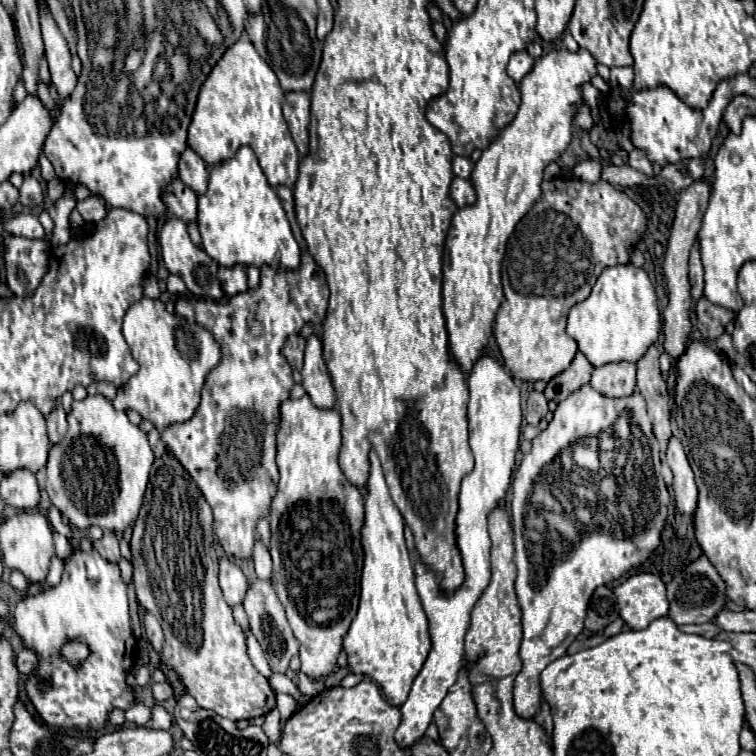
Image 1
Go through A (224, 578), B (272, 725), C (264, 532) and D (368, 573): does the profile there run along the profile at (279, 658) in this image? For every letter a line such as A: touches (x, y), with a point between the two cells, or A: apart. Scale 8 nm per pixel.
A: touches (246, 592)
B: apart
C: apart
D: apart

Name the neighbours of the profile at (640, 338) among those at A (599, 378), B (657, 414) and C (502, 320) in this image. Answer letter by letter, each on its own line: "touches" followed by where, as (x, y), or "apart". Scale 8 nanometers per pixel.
A: touches (615, 362)
B: touches (644, 353)
C: touches (585, 299)

